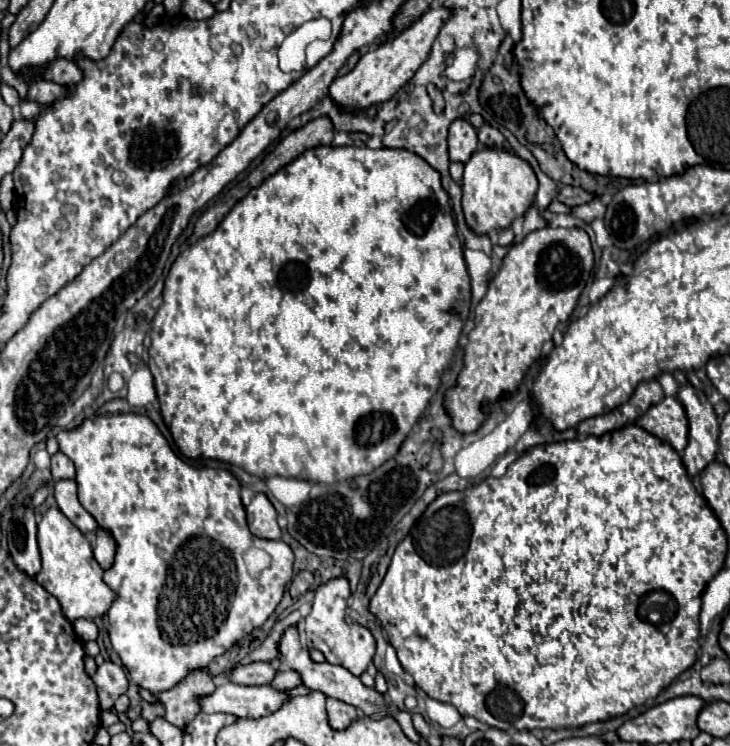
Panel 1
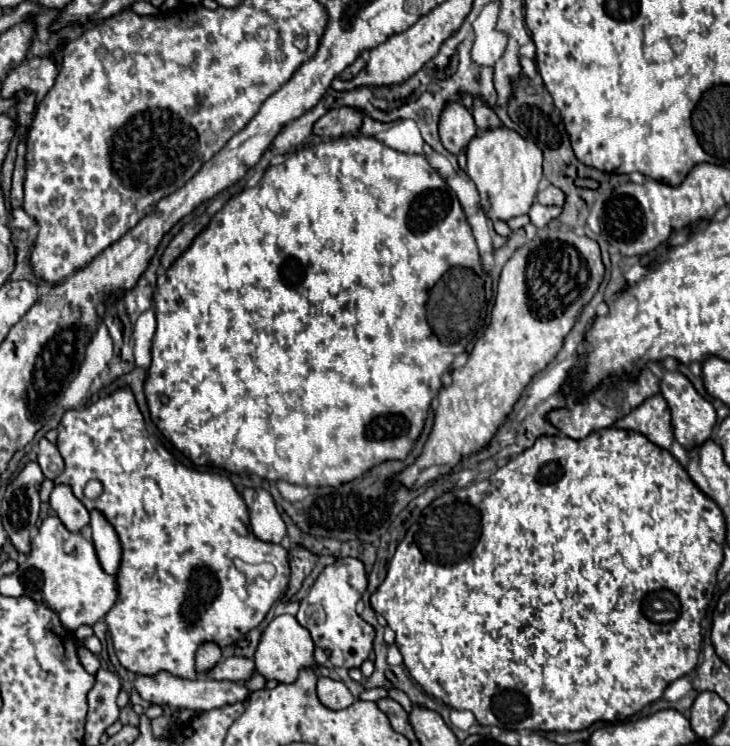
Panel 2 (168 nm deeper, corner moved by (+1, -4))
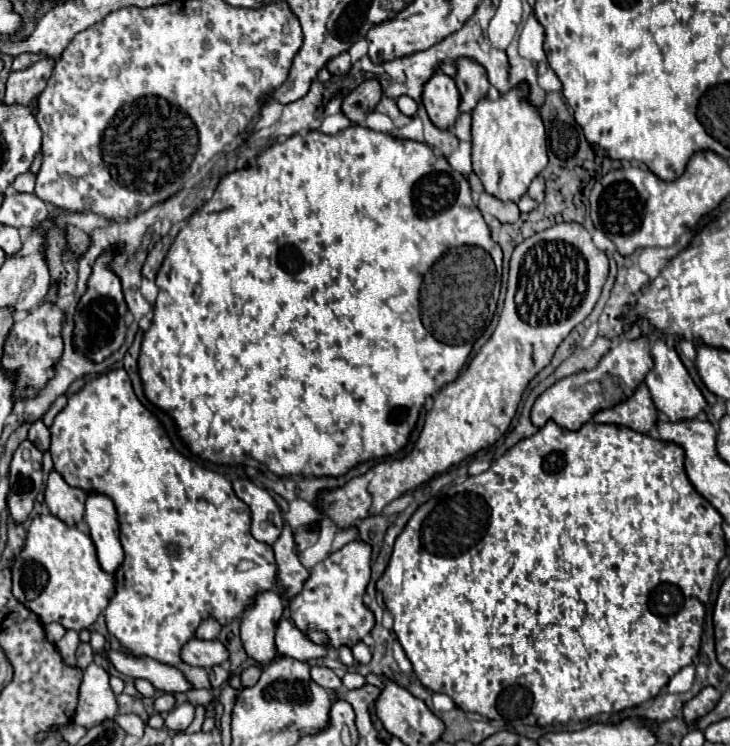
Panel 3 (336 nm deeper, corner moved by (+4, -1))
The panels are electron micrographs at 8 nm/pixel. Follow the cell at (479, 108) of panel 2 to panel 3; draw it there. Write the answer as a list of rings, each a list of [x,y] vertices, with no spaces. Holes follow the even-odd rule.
[[[456,61],[458,73],[456,73],[456,85],[460,89],[462,101],[460,101],[460,109],[462,113],[470,113],[478,101],[482,101],[488,93],[488,79],[484,69],[480,69],[480,65],[476,65],[476,61]]]

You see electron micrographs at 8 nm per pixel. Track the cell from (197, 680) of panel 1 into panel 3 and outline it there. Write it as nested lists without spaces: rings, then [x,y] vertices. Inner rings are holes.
[[[204,619],[196,631],[196,639],[214,641],[220,635],[220,623],[216,619]]]

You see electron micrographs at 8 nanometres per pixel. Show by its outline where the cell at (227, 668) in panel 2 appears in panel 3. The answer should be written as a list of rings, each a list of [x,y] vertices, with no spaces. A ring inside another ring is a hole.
[[[192,639],[182,647],[182,659],[188,665],[210,669],[228,661],[228,649],[220,641],[200,641]]]

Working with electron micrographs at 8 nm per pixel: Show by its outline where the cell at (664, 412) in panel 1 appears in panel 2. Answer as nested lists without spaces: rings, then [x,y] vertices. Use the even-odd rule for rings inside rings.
[[[655,394],[655,396],[647,398],[643,404],[639,404],[639,408],[631,410],[627,416],[617,420],[613,426],[623,428],[623,430],[641,432],[653,444],[657,444],[661,448],[667,448],[667,450],[673,444],[671,414],[669,414],[667,402],[663,400],[661,394]]]

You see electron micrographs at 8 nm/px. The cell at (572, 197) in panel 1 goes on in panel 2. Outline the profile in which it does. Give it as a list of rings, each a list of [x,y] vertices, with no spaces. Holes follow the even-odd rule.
[[[547,184],[545,188],[539,190],[537,200],[539,200],[539,204],[547,204],[547,206],[561,206],[565,202],[565,194],[559,188]]]

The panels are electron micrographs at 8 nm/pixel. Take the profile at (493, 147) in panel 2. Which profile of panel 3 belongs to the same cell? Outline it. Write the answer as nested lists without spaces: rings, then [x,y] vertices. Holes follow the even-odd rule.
[[[520,85],[498,101],[484,99],[472,111],[472,171],[480,177],[484,191],[500,201],[518,203],[536,175],[546,167],[546,133],[538,111],[524,101],[526,87]]]

